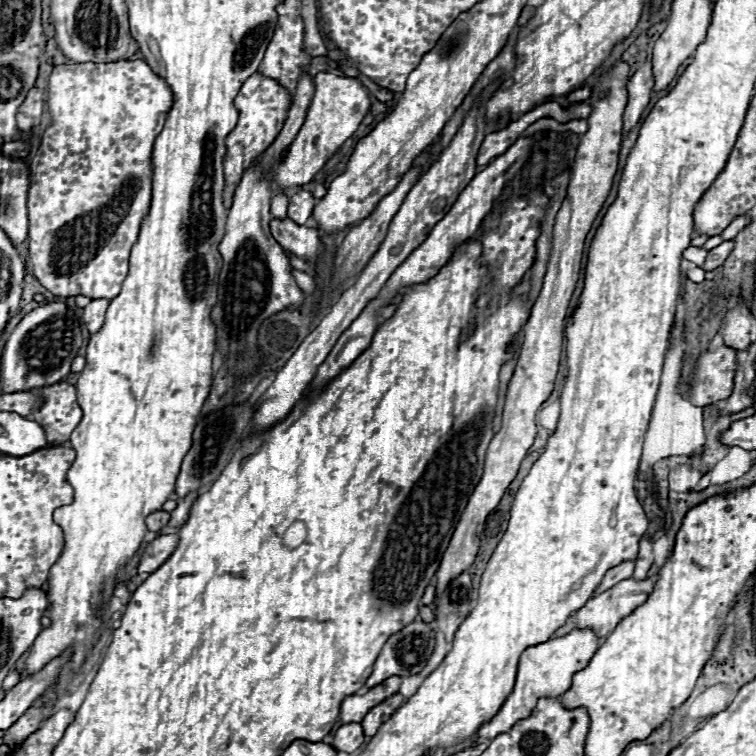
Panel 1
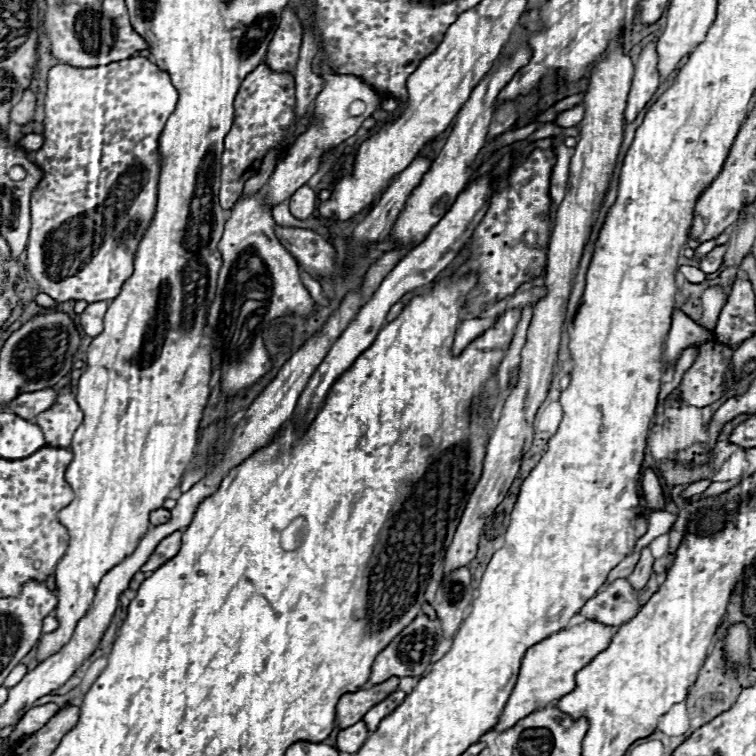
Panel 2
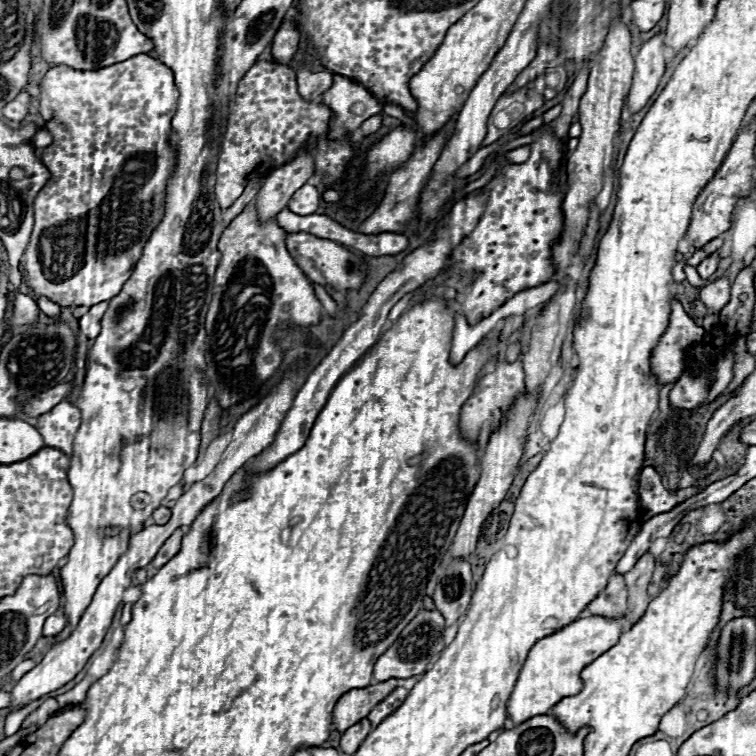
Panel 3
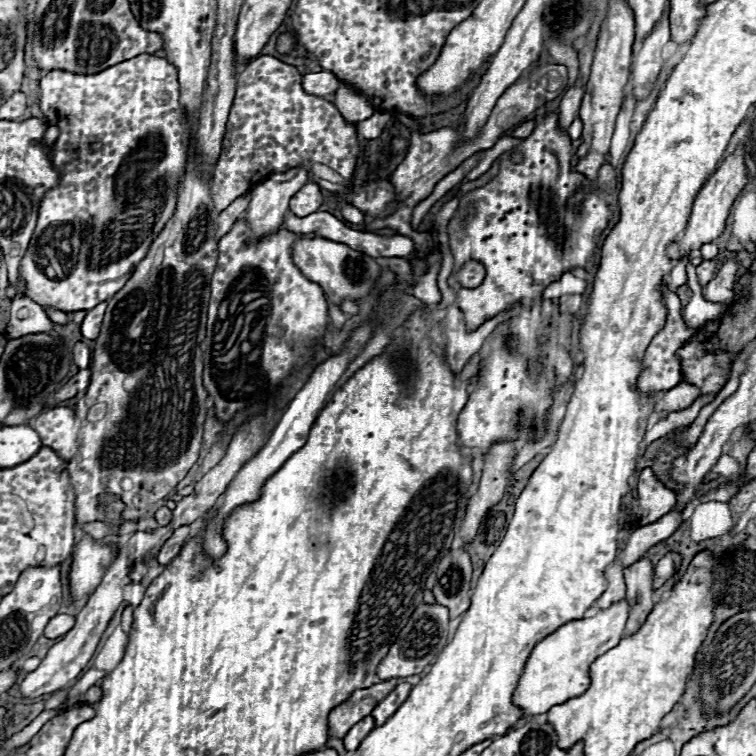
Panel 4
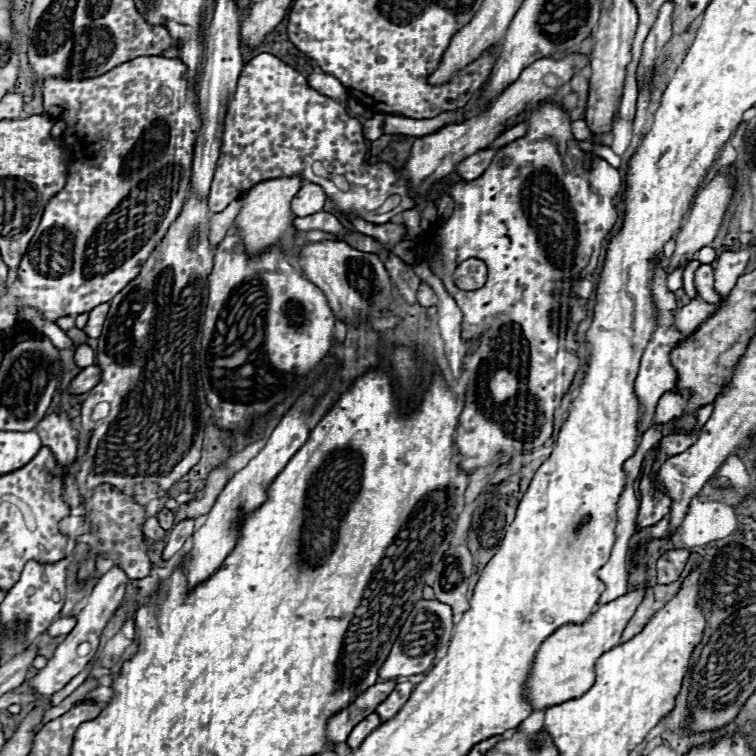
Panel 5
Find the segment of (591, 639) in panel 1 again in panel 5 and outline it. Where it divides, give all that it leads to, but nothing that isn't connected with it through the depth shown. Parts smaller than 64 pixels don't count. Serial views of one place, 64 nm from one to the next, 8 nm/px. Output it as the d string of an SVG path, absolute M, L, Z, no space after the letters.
M646 586L626 592L624 596L600 606L584 624L580 626L562 626L558 628L536 652L532 674L526 682L526 696L534 708L550 708L556 704L562 704L564 700L572 700L572 696L582 696L592 688L594 684L594 666L596 660L618 646L618 638L622 636L628 620L632 618L632 612L640 606L640 600L644 600Z

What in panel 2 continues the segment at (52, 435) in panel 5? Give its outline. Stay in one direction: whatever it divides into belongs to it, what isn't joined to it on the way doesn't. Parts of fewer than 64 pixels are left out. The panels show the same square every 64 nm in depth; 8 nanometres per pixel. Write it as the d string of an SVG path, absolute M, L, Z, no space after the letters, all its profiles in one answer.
M64 386L52 408L38 414L34 422L42 428L48 446L68 448L72 440L72 432L76 432L76 428L82 424L82 410L74 400L72 388Z

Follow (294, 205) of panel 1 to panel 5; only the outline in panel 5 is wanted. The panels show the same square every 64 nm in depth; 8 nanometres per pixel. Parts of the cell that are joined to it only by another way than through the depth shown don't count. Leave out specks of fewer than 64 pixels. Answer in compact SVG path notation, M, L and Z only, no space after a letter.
M306 182L292 200L292 212L298 218L312 216L312 214L316 214L316 212L320 212L324 208L324 202L326 202L324 190L320 186L316 186L316 184Z

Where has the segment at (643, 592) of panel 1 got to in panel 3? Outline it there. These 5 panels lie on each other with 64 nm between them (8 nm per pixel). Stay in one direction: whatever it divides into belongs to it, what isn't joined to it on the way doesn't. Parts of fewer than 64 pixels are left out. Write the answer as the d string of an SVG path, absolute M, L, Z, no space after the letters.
M612 574L610 576L610 582L608 586L588 604L588 610L596 616L622 616L626 614L626 596L628 596L628 590L626 590L626 584L624 584L624 578L622 574Z

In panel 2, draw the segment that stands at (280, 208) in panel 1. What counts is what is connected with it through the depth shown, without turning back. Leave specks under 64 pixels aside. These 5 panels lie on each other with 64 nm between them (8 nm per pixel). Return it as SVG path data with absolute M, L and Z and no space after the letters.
M282 202L282 204L274 206L272 216L274 216L276 224L284 224L284 226L290 226L290 228L312 228L310 220L296 220L296 216L290 214L288 202Z

